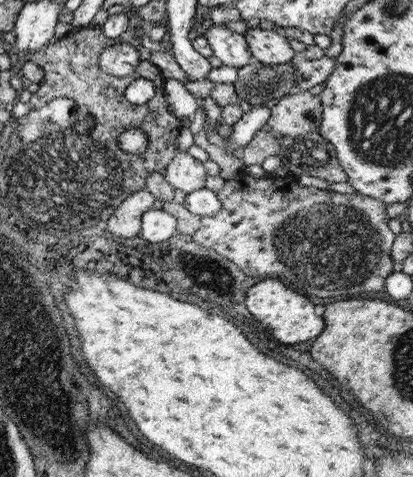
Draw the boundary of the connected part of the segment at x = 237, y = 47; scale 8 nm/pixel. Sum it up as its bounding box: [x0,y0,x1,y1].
[204,23,251,69]

